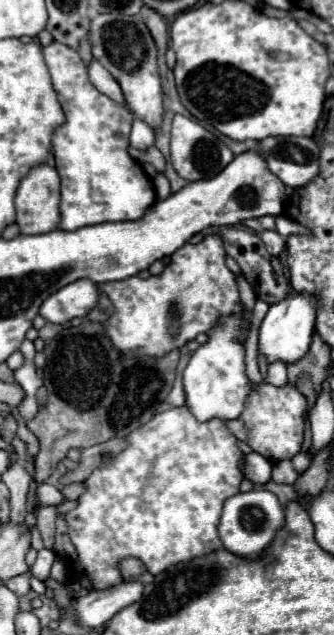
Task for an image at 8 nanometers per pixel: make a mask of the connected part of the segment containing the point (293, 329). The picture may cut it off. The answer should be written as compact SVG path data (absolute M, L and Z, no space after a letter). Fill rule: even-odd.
M305 294L285 298L283 302L271 306L267 316L261 322L259 354L263 354L267 358L267 364L273 364L273 362L295 364L295 362L299 362L309 352L313 326L315 326L315 308L313 308L311 298Z

